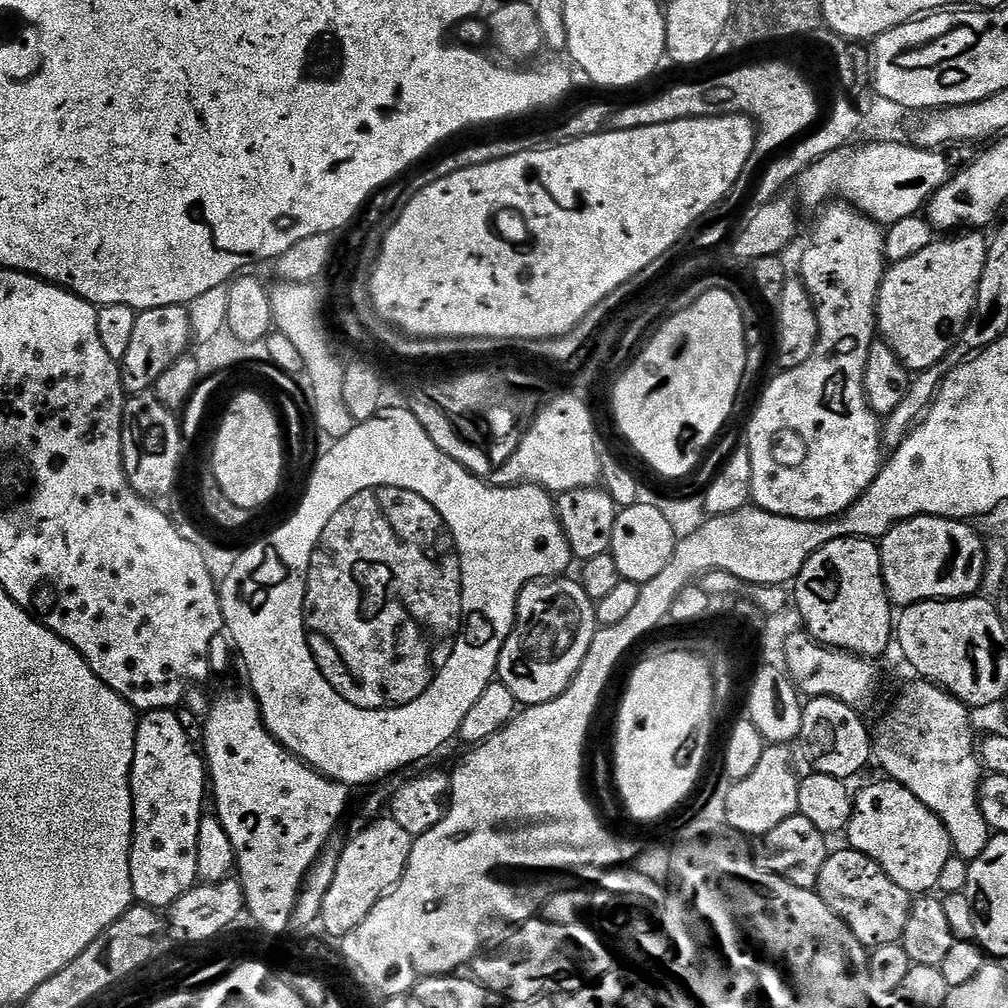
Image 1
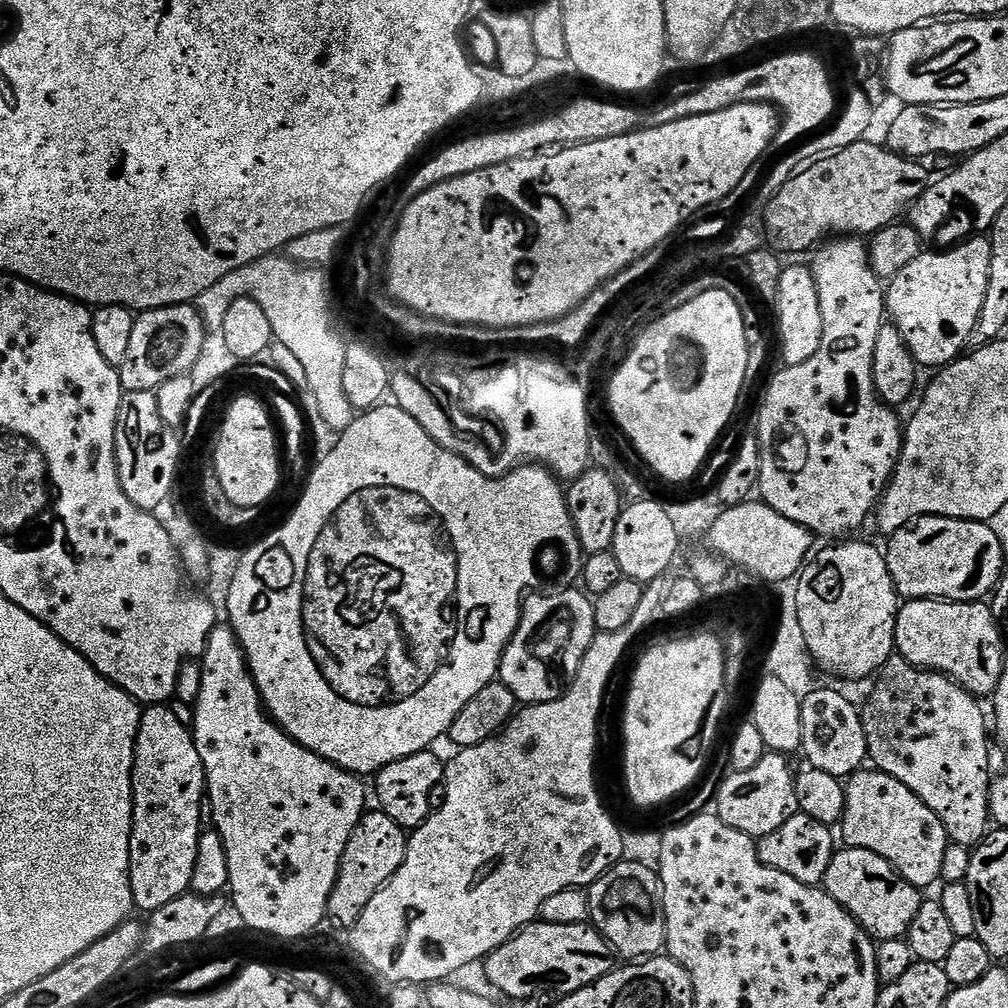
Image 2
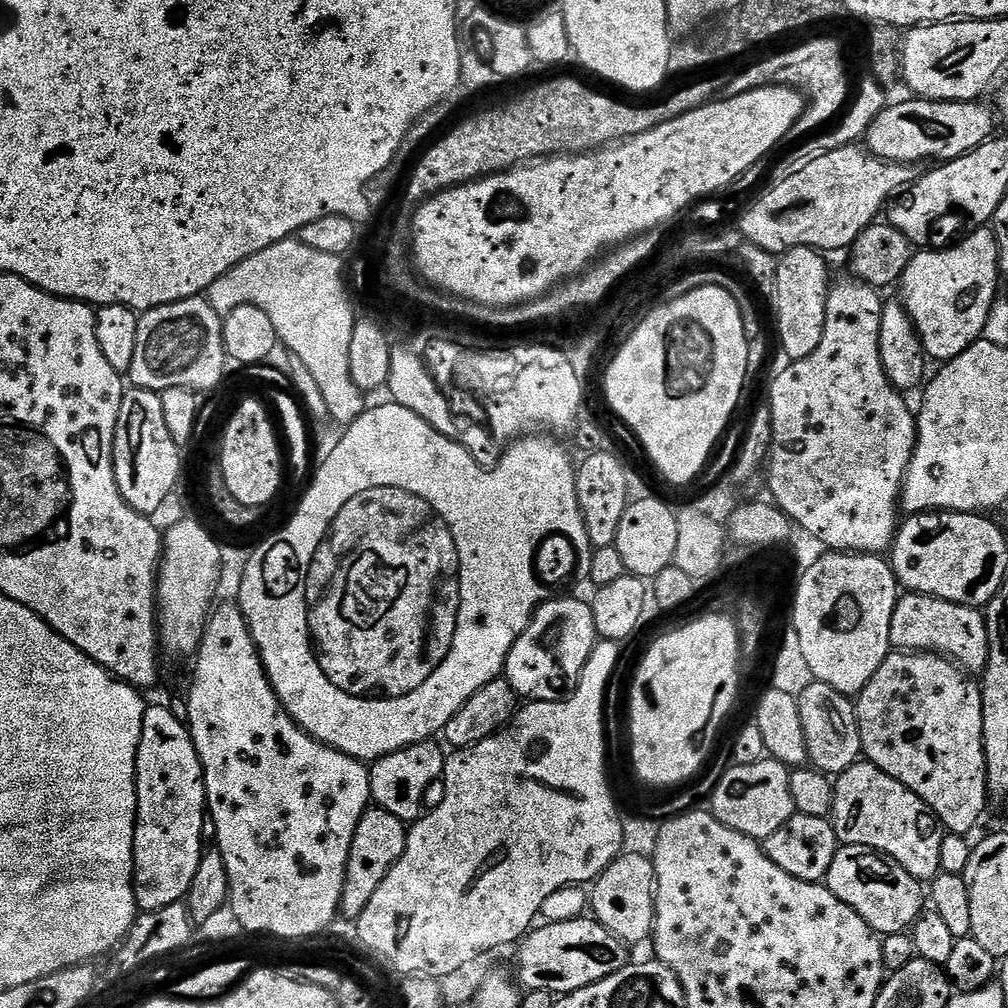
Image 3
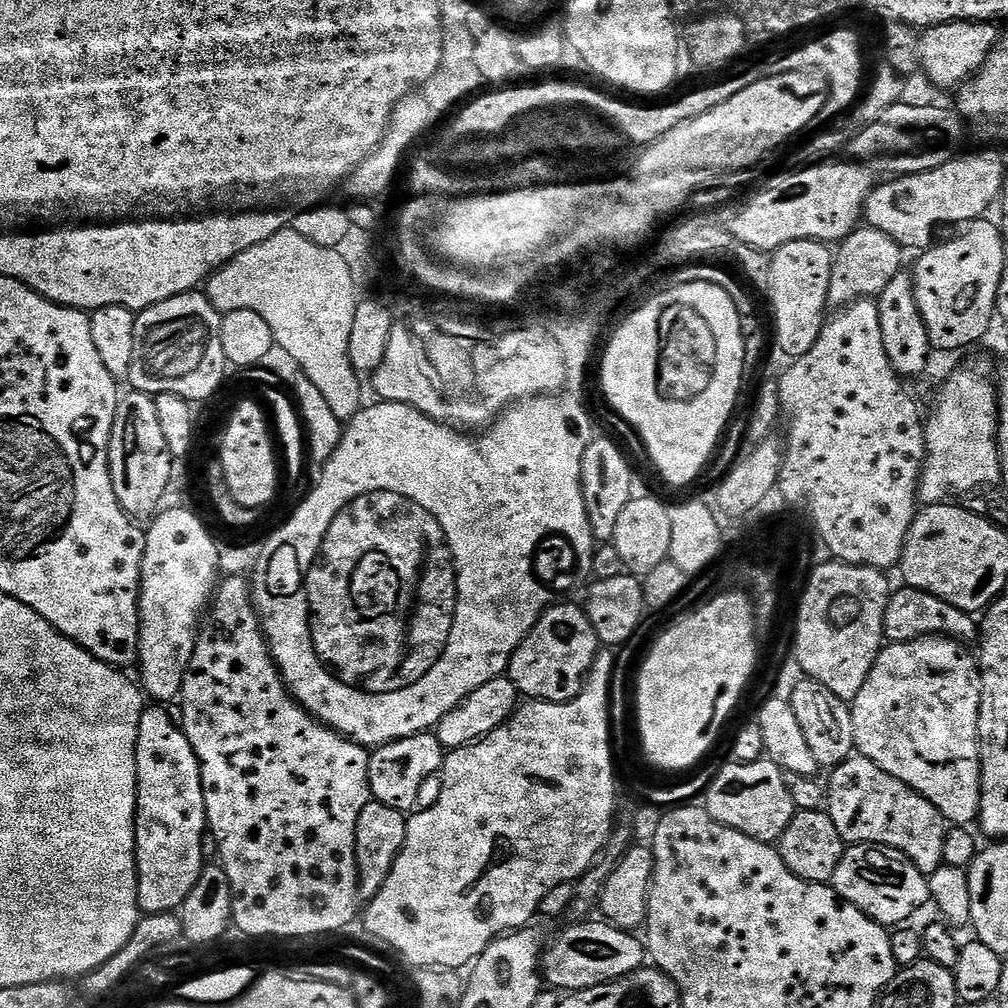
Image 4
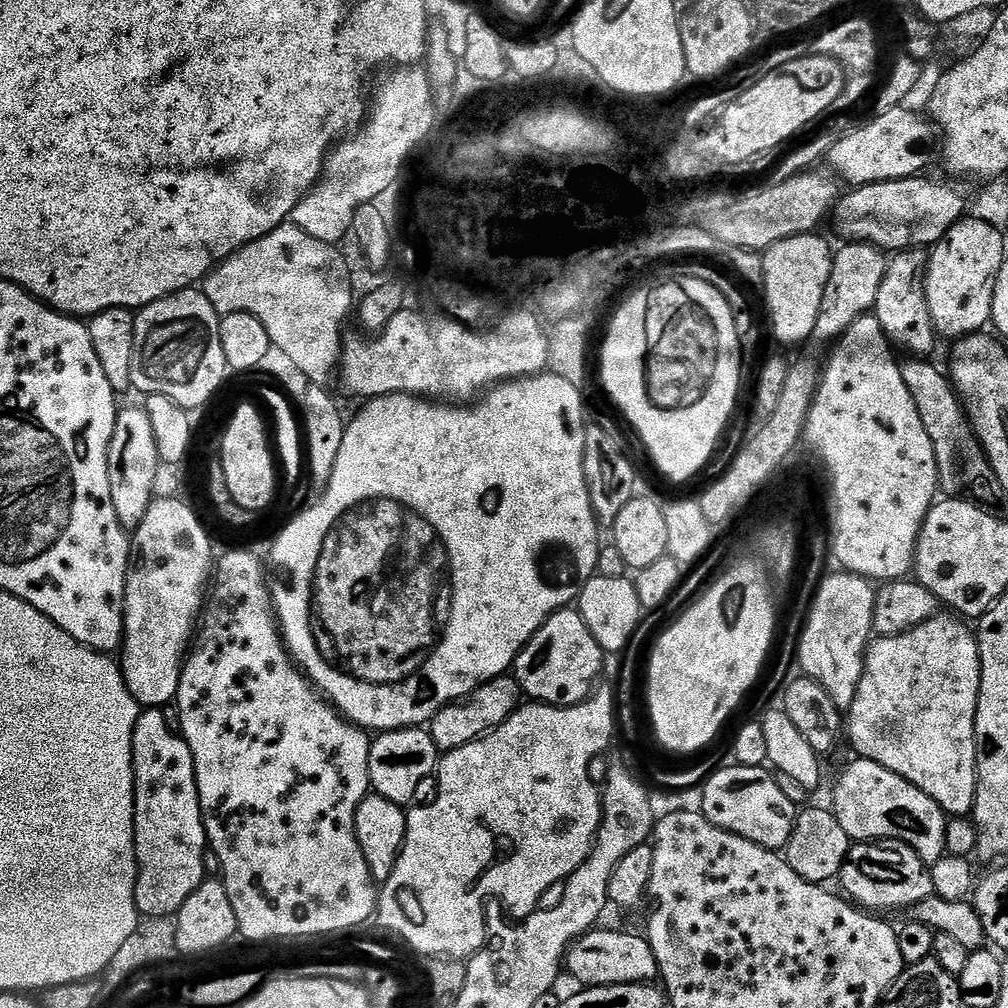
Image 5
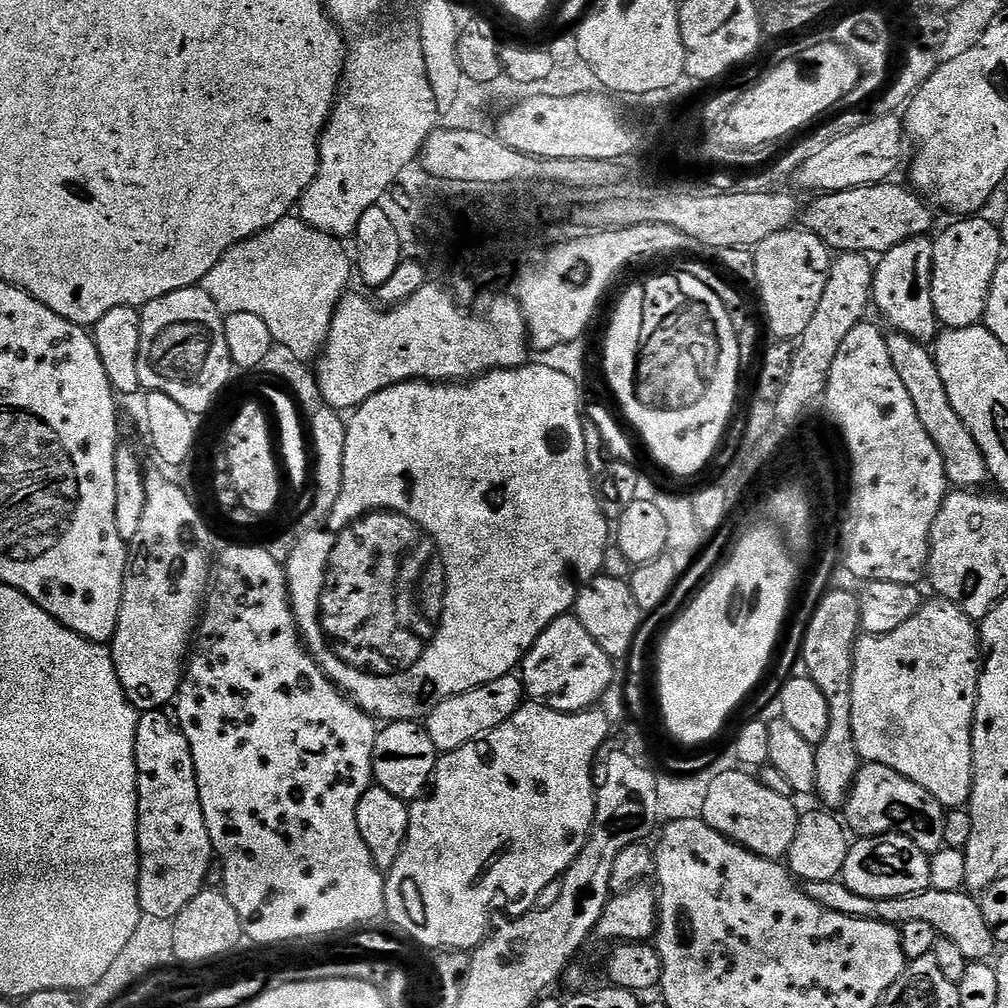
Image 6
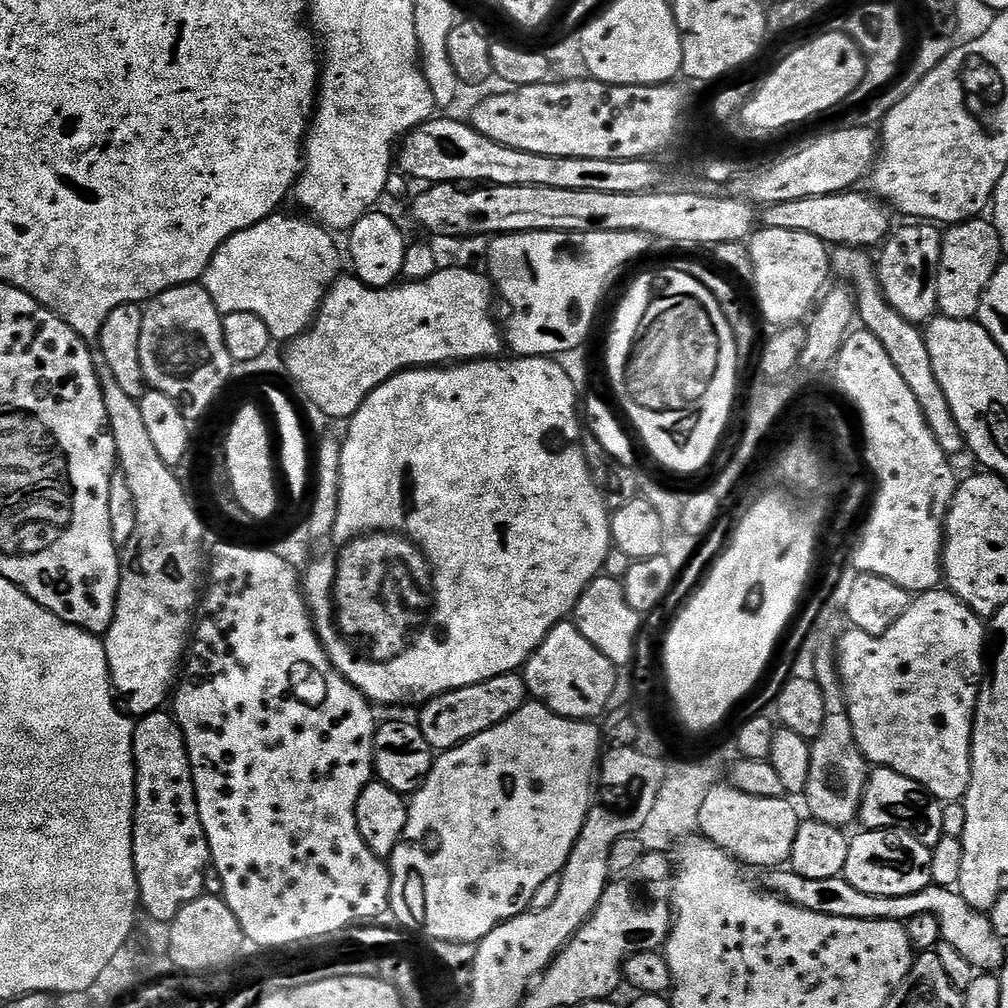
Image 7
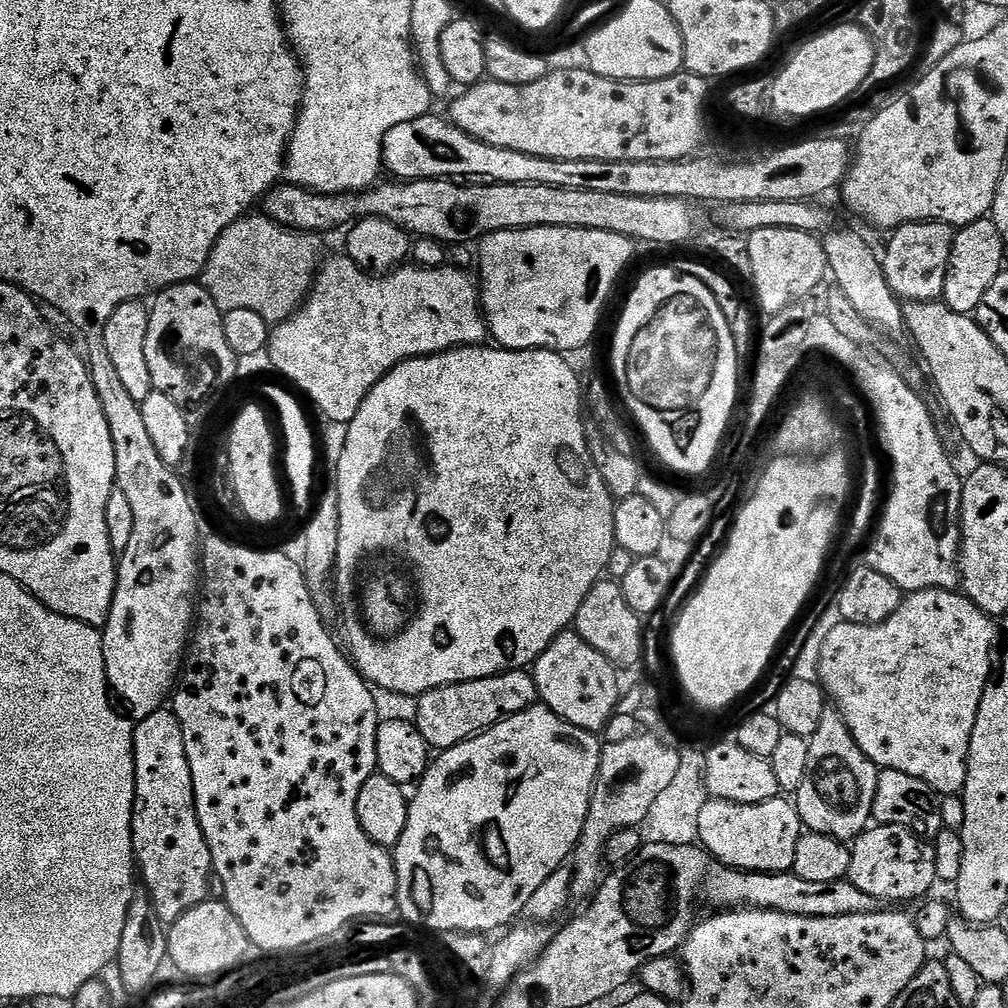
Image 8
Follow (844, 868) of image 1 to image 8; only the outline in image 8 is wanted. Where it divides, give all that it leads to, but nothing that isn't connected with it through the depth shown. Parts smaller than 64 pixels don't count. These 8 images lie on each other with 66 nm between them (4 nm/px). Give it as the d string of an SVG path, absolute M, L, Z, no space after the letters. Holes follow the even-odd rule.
M893 824L869 827L856 837L851 849L850 870L846 879L878 902L919 901L931 893L928 891L932 887L937 887L935 847L909 828L899 828Z

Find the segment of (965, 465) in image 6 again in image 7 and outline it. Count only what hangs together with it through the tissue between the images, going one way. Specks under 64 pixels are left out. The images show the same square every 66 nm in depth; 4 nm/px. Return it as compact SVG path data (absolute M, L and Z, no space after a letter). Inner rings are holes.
M833 247L830 252L830 268L833 273L841 276L841 281L847 282L856 297L856 314L859 323L882 346L886 354L890 354L890 362L902 374L906 386L910 386L910 394L918 398L918 406L930 426L930 434L942 446L944 453L949 458L956 458L961 451L965 451L964 435L958 430L958 422L954 422L954 414L950 410L950 402L946 402L946 394L942 394L942 386L938 386L938 377L934 375L934 366L930 366L930 350L926 350L926 338L924 332L915 324L910 324L890 306L890 302L884 296L880 288L880 277L878 275L878 264L875 259L868 257L869 253L863 248L841 248Z

